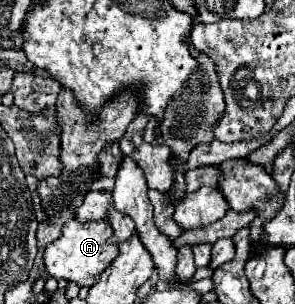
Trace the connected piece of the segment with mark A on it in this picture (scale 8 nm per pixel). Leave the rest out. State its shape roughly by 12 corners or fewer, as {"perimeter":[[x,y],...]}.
{"perimeter":[[108,220],[62,228],[48,276],[94,286],[118,256]]}

